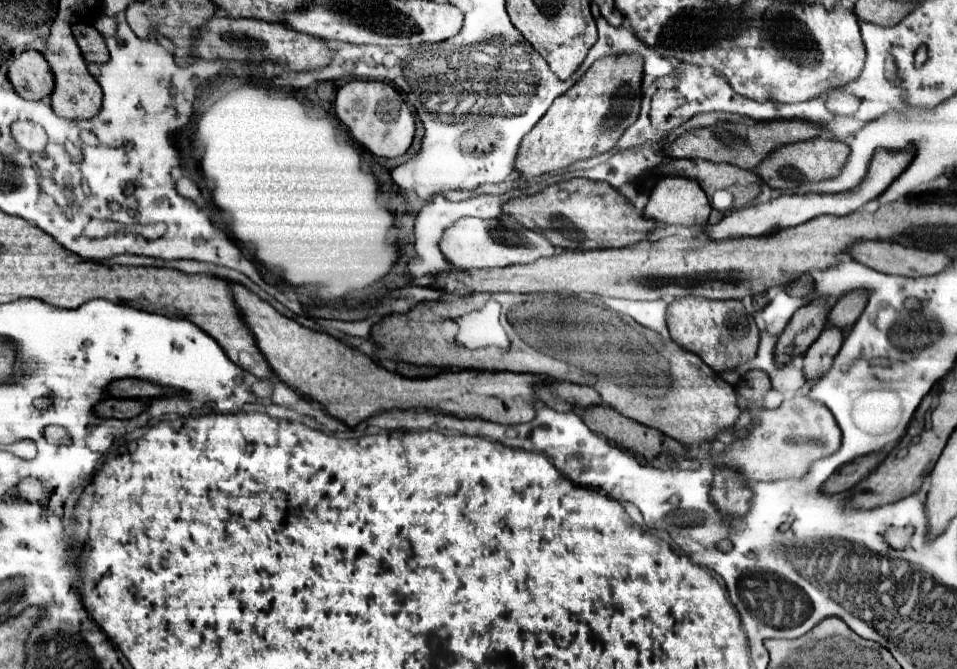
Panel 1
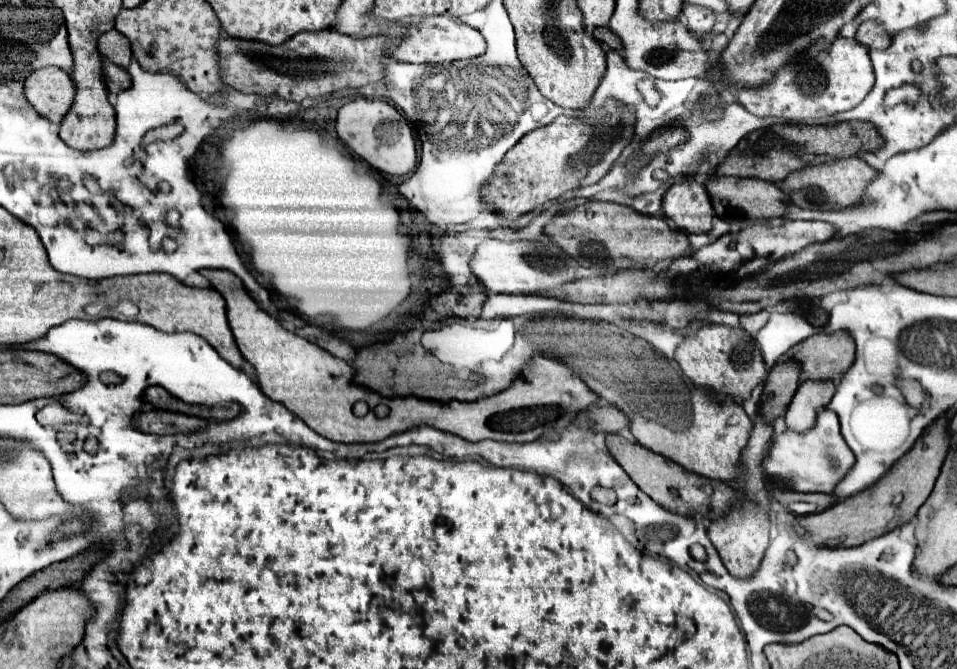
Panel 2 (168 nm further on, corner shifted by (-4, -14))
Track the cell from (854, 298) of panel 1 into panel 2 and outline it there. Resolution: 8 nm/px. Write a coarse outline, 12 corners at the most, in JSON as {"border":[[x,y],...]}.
{"border":[[844,332],[802,340],[792,358],[800,378],[820,372],[842,378],[856,344]]}

